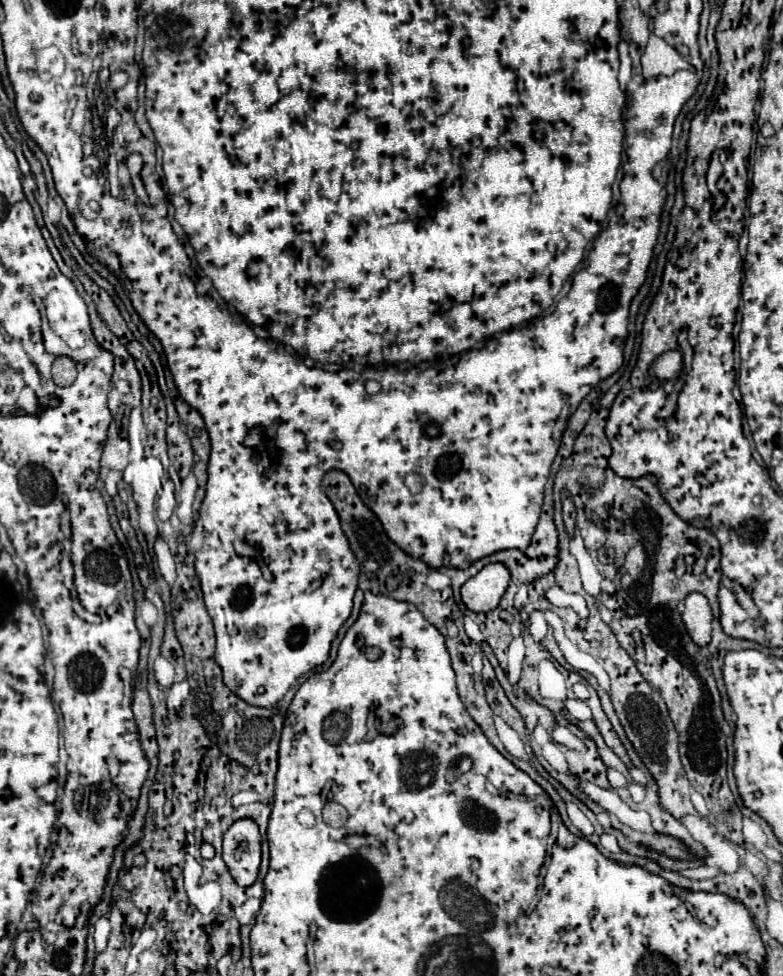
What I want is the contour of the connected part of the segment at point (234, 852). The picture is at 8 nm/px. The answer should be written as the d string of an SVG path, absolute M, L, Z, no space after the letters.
M253 820L235 822L223 836L223 860L239 886L251 886L257 880L261 862L261 836Z

